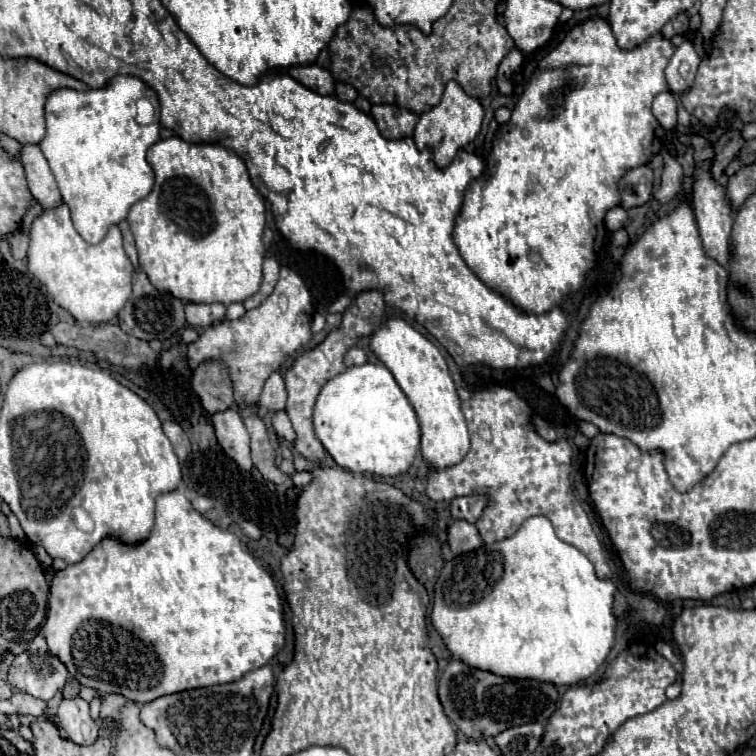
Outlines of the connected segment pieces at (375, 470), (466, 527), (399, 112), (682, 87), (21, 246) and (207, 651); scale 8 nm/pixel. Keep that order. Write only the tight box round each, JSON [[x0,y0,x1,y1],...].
[[313,365,419,477],[449,519,483,555],[371,105,417,139],[665,41,701,95],[9,231,29,259],[41,489,285,705]]

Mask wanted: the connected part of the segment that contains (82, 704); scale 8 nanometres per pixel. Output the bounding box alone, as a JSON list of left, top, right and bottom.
[57,697,99,745]

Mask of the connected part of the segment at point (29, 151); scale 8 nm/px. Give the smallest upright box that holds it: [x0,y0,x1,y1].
[19,145,61,209]

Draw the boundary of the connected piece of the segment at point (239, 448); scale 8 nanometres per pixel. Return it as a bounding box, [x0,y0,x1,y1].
[211,407,253,471]

